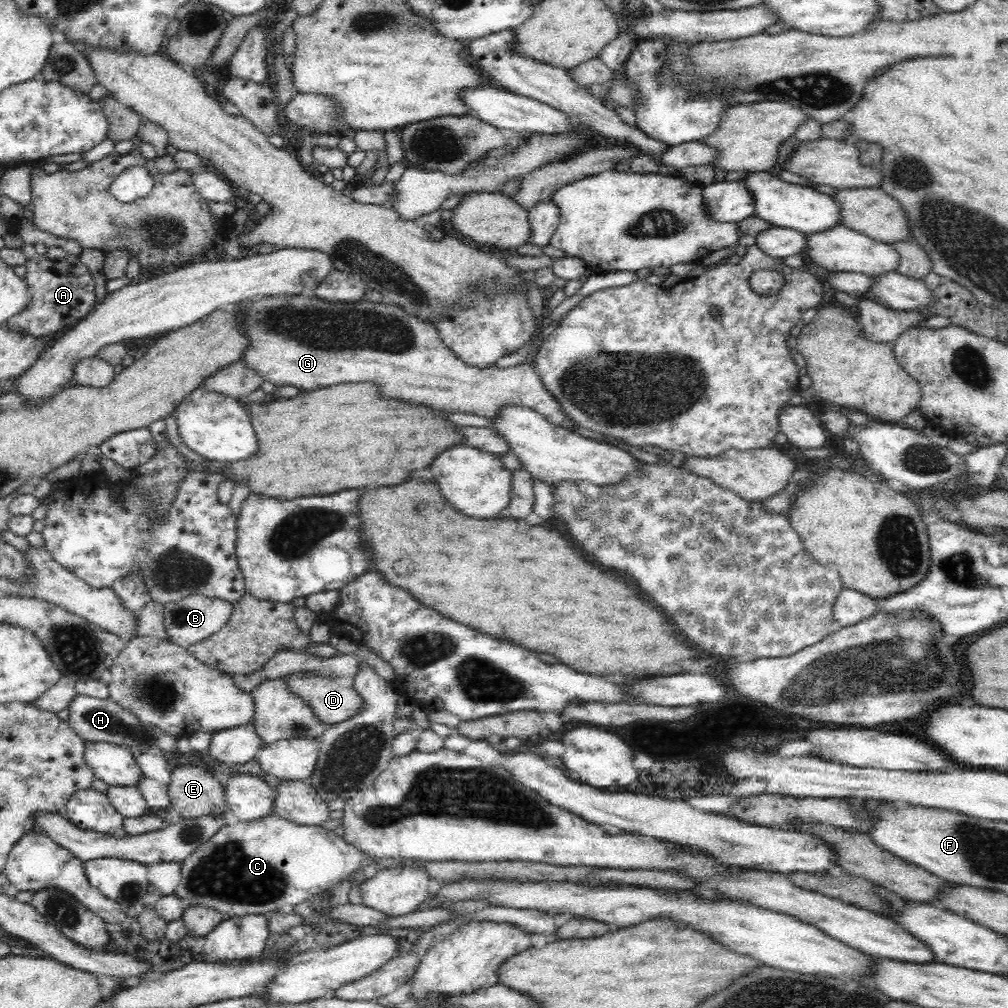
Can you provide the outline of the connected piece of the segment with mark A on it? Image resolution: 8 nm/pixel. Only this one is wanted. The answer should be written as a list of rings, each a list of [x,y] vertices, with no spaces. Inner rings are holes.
[[[52,247],[47,248],[43,255],[36,254],[23,265],[26,267],[23,279],[28,291],[28,302],[18,314],[1,323],[14,333],[33,337],[51,336],[66,326],[72,327],[80,322],[95,307],[94,279],[78,256],[71,255],[62,248]]]

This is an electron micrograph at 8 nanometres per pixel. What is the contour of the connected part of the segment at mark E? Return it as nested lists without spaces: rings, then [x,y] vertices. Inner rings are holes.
[[[184,764],[172,768],[170,784],[168,784],[168,798],[170,808],[178,810],[183,819],[218,815],[226,811],[225,789],[221,776],[196,765]]]

